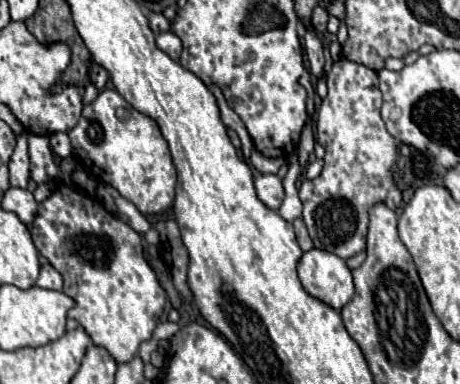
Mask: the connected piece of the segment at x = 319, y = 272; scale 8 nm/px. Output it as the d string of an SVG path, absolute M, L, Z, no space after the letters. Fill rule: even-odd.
M312 248L298 264L304 290L334 310L342 310L354 298L352 272L344 260L330 252Z

